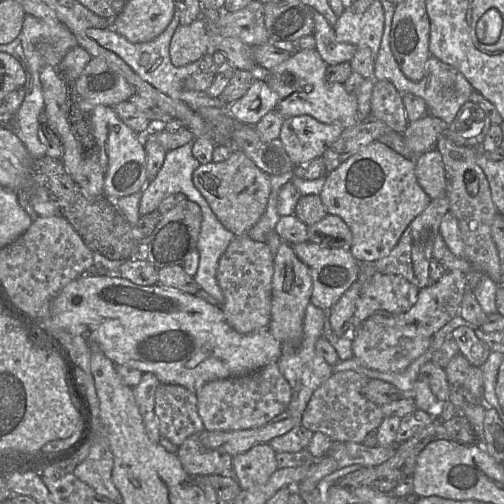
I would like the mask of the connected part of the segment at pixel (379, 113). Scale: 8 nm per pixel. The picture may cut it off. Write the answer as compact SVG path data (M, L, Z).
M386 80L374 81L371 99L371 117L384 122L393 131L403 133L409 122L400 94L395 86Z

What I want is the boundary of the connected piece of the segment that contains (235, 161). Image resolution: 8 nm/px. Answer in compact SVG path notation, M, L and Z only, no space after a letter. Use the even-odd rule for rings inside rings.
M234 148L222 162L200 164L192 174L194 186L208 202L218 220L234 235L247 234L265 212L271 194L270 177L241 150Z

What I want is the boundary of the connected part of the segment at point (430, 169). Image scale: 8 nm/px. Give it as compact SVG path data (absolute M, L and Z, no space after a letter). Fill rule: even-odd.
M435 148L415 159L418 184L431 200L445 196L446 178L441 154Z

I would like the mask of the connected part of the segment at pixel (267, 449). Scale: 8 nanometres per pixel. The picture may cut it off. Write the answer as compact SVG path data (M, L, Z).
M269 443L258 444L233 456L233 476L241 490L265 484L277 469L276 453Z

